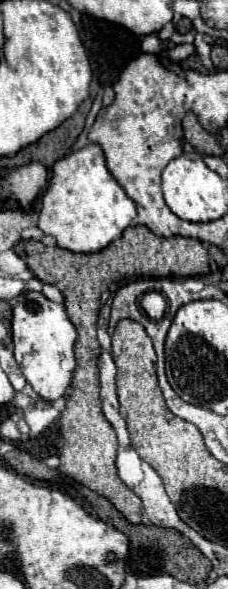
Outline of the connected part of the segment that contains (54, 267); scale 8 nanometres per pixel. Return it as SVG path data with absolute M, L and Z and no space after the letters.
M137 225L137 227L127 227L121 239L113 241L109 247L105 247L99 253L73 253L55 245L47 247L41 241L27 241L25 261L31 273L39 281L55 285L63 293L67 315L77 327L77 343L75 343L77 369L73 375L67 407L61 413L61 435L65 439L65 445L61 451L59 471L75 479L77 483L97 491L99 495L107 497L125 515L129 523L141 523L141 499L117 475L115 467L117 435L101 411L97 361L101 349L111 352L111 336L101 328L97 330L99 297L103 291L109 289L111 283L122 280L124 285L128 283L129 278L168 278L169 275L180 278L205 275L209 273L209 253L199 239L185 239L185 237L165 239L157 237L147 227Z

